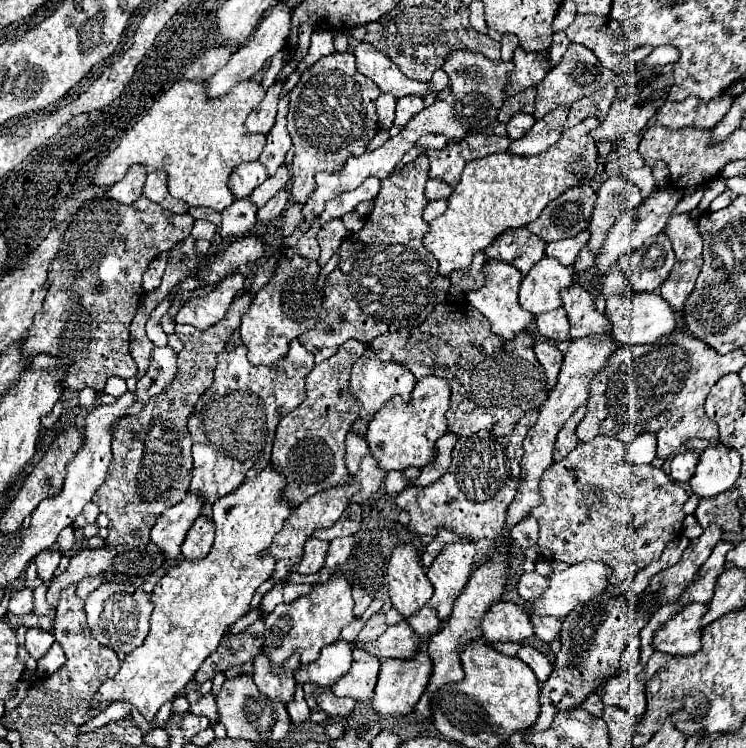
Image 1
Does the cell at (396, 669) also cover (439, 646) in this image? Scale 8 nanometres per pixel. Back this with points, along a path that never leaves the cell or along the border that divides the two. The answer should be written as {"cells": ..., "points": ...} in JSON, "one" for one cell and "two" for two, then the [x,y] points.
{"cells":"two","points":[[414,713],[415,706],[425,693],[432,676],[433,663],[425,648]]}

